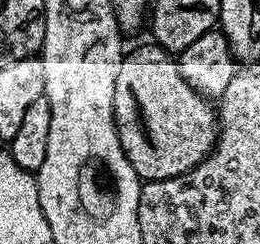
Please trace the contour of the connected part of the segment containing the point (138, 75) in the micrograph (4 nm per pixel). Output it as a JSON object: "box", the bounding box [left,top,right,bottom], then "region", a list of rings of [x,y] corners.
{"box":[114,43,218,181],"region":[[[155,43],[123,54],[120,73],[116,73],[114,120],[124,157],[143,181],[171,179],[191,171],[206,159],[218,137],[215,104],[180,77],[177,58]]]}

